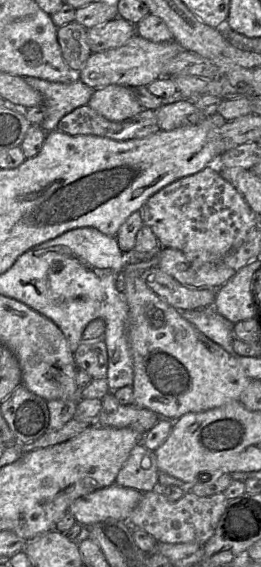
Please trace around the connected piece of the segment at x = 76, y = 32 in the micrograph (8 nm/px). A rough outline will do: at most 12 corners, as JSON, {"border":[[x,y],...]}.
{"border":[[73,21],[57,29],[67,65],[78,73],[92,53],[87,29]]}

